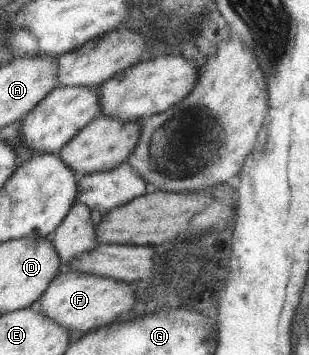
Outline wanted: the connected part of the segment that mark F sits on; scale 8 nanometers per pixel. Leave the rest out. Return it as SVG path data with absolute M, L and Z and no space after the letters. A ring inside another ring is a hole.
M63 270L48 283L46 291L35 303L48 320L62 326L70 337L76 338L110 324L123 313L129 313L135 302L134 288L128 282Z

